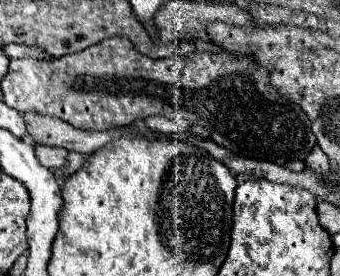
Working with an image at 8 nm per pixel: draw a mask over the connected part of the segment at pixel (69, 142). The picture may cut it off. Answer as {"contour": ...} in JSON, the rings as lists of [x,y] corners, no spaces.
{"contour":[[[33,110],[25,112],[23,118],[27,124],[27,134],[33,140],[49,146],[61,146],[65,150],[75,150],[85,156],[91,152],[97,152],[115,136],[135,132],[135,128],[121,128],[121,130],[109,130],[109,132],[85,132],[69,126],[63,120],[57,120],[53,116],[45,116]]]}

